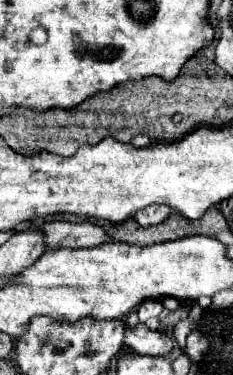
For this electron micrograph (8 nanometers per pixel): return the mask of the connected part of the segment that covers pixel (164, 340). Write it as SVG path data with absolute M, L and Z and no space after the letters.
M142 322L136 328L128 328L126 346L142 356L168 356L174 348L174 338L166 332L152 332Z

